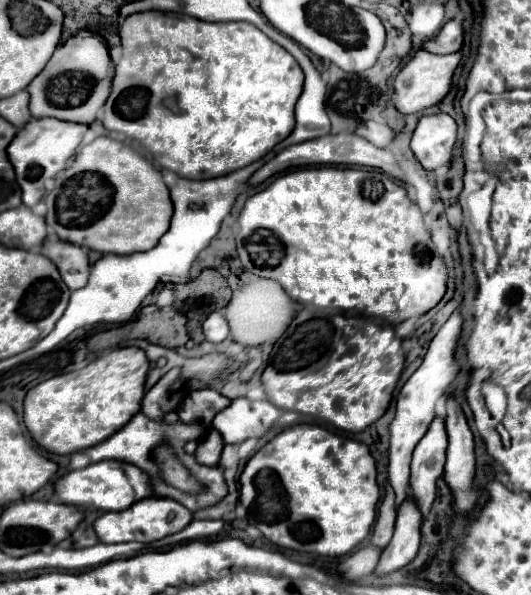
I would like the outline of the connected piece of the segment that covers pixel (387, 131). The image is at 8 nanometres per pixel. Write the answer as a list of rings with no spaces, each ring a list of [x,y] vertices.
[[[368,120],[368,122],[360,124],[356,128],[356,134],[362,136],[362,138],[366,138],[368,142],[372,142],[378,148],[386,148],[394,140],[394,130],[388,124],[374,122],[374,120]]]

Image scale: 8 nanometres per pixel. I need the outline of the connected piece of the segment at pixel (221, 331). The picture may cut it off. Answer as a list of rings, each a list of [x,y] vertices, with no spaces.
[[[212,312],[202,324],[202,332],[204,332],[206,342],[214,342],[214,344],[222,342],[224,338],[228,338],[226,318],[220,312]]]

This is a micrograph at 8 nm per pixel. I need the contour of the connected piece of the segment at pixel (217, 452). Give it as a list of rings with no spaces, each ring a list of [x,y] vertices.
[[[210,430],[206,437],[198,443],[196,460],[200,464],[214,466],[222,456],[222,448],[224,448],[224,442],[221,435],[216,430]]]

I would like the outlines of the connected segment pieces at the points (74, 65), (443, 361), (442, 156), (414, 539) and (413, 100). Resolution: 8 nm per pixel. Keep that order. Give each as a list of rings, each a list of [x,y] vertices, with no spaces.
[[[82,30],[56,48],[46,68],[26,88],[30,92],[30,112],[34,118],[52,116],[60,120],[90,124],[108,100],[112,78],[114,62],[110,58],[108,44],[102,36],[90,30]]]
[[[458,306],[452,316],[446,320],[446,324],[438,330],[434,340],[430,342],[428,354],[424,356],[422,366],[412,374],[412,378],[402,386],[398,398],[396,398],[396,416],[390,424],[390,464],[388,464],[388,480],[396,492],[396,504],[400,504],[406,498],[408,492],[408,478],[410,478],[410,464],[412,464],[412,452],[420,438],[426,434],[430,422],[434,420],[436,412],[436,400],[444,396],[446,388],[452,384],[452,380],[458,374],[458,362],[456,362],[456,346],[462,334],[462,314]]]
[[[430,114],[420,118],[410,148],[424,170],[438,170],[450,164],[456,130],[458,126],[448,114]]]
[[[408,492],[408,498],[406,498],[406,504],[402,504],[402,508],[398,508],[398,518],[396,518],[396,528],[394,528],[394,536],[390,540],[390,544],[382,550],[382,556],[380,556],[380,562],[378,562],[378,568],[376,572],[378,574],[390,574],[402,566],[406,566],[408,562],[414,560],[416,552],[418,552],[418,544],[420,544],[420,526],[422,526],[422,512],[418,512],[418,506],[414,504],[414,496],[410,496]]]
[[[418,50],[414,58],[408,60],[408,64],[396,74],[394,78],[394,104],[400,112],[412,114],[412,112],[424,112],[430,106],[440,104],[448,90],[452,88],[452,78],[462,60],[462,52],[454,54],[432,54],[426,50]]]

